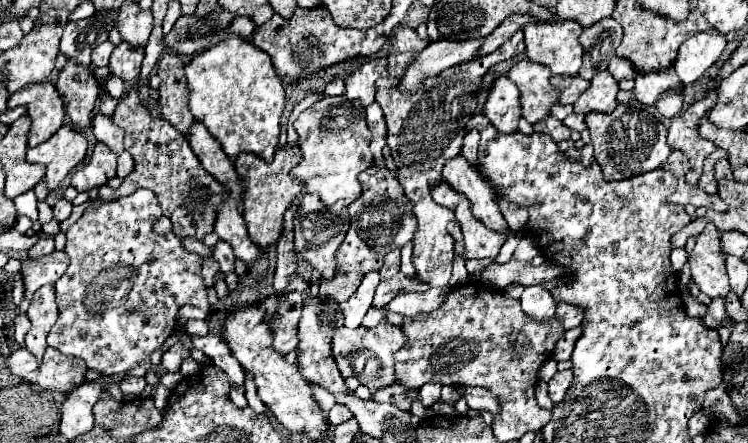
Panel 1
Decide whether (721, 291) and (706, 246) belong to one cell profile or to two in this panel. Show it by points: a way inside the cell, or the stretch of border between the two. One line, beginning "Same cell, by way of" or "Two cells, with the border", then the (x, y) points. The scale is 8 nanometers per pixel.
Same cell, by way of (722, 281), (711, 259)

